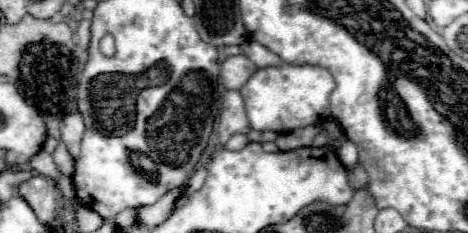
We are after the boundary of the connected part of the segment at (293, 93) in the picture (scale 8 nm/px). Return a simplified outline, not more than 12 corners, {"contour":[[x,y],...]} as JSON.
{"contour":[[318,66],[258,70],[242,98],[254,130],[330,118],[334,78]]}

